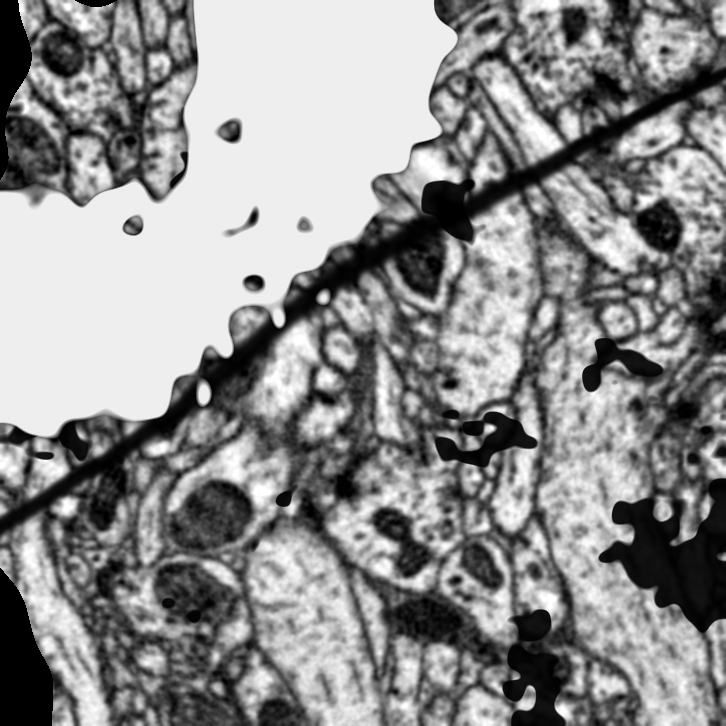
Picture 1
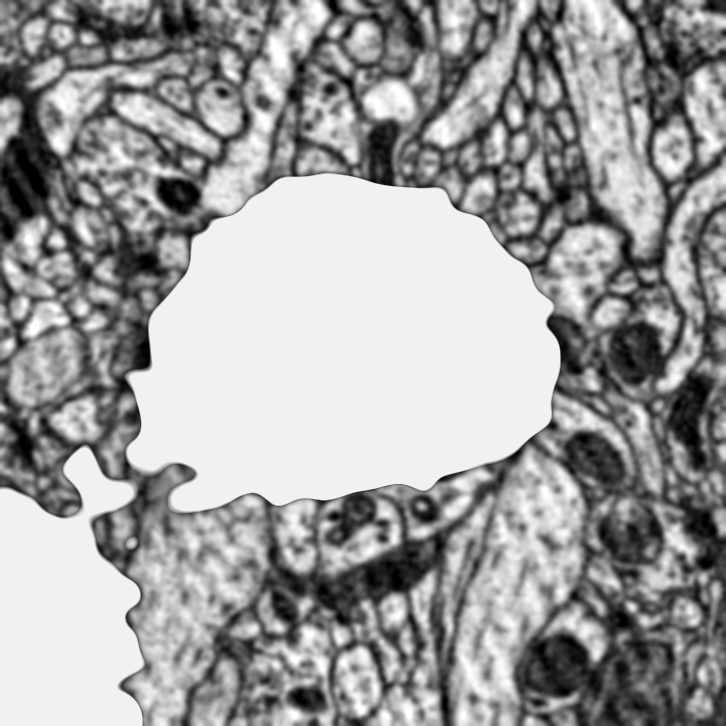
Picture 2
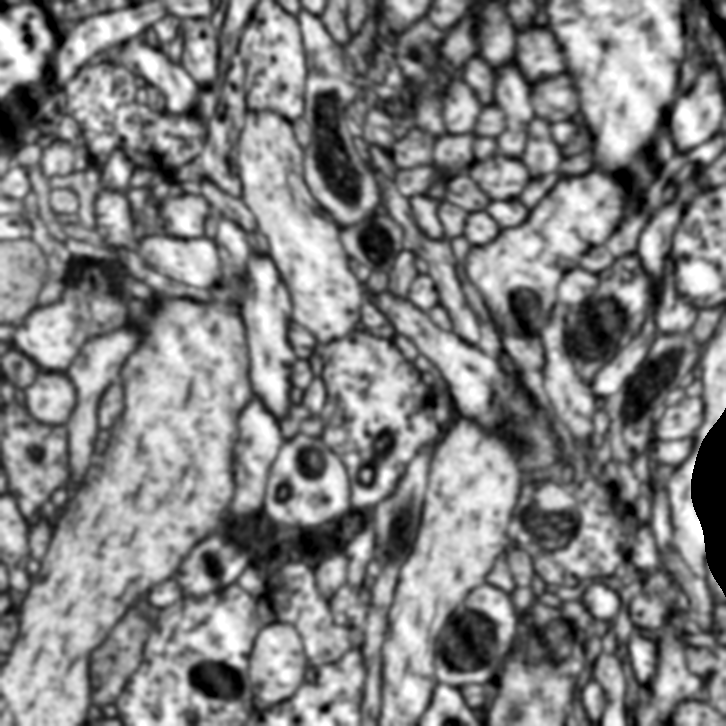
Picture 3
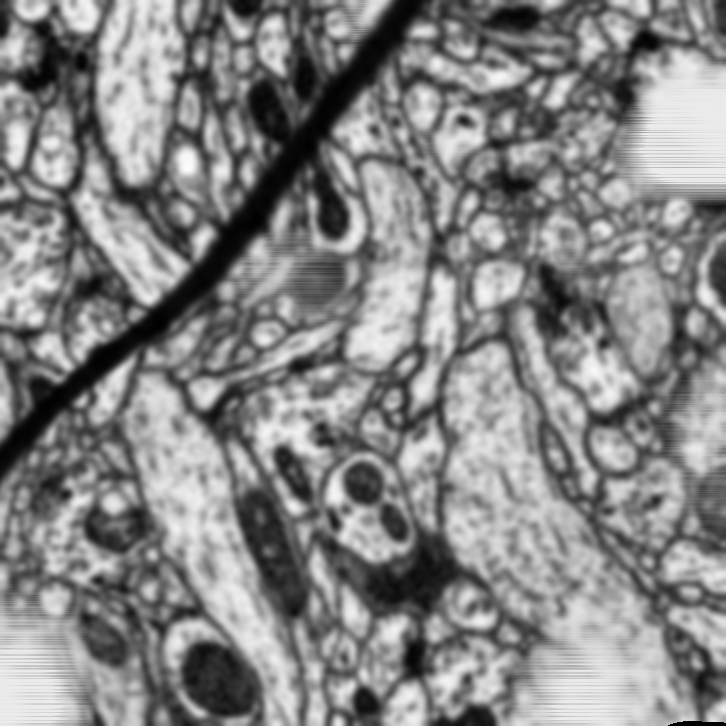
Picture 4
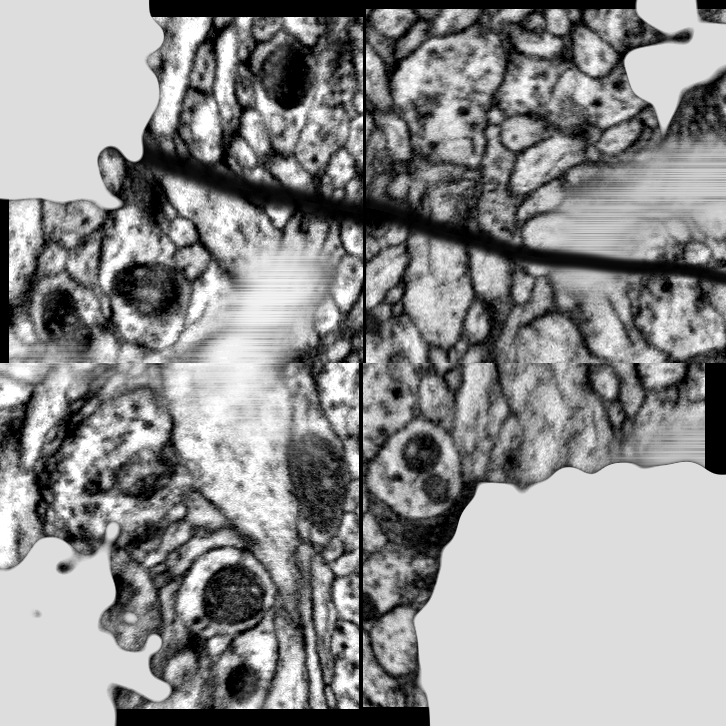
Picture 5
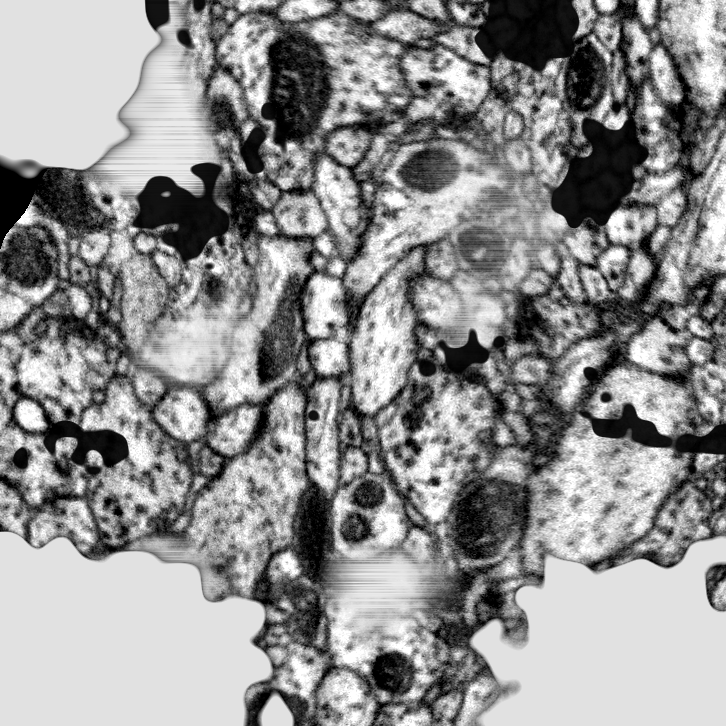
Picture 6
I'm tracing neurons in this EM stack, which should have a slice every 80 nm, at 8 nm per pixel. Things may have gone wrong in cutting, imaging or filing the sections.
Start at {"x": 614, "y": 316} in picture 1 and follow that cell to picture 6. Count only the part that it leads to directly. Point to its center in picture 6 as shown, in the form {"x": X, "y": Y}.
{"x": 297, "y": 215}

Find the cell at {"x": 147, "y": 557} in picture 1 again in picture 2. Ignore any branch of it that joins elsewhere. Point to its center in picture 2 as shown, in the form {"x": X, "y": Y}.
{"x": 636, "y": 421}

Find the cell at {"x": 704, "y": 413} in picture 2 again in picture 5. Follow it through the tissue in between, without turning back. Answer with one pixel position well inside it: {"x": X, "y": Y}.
{"x": 68, "y": 318}

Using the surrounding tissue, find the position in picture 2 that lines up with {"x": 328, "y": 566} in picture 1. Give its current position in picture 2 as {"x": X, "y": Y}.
{"x": 507, "y": 505}

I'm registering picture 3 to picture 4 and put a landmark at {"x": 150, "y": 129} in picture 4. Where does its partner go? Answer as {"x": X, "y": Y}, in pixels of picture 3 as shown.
{"x": 600, "y": 66}

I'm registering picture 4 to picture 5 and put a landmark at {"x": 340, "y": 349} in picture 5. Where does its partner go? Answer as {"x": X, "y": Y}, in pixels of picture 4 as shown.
{"x": 258, "y": 375}

